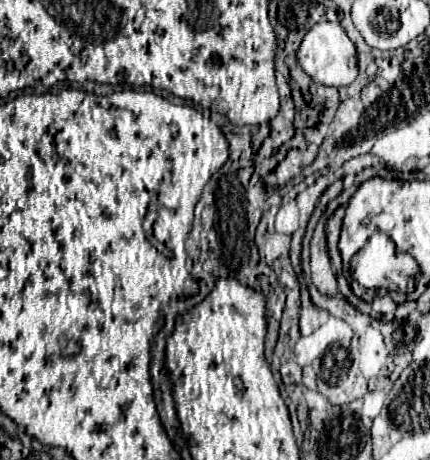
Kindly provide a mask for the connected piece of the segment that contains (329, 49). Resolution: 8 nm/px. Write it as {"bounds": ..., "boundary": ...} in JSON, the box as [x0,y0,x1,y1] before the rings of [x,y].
{"bounds":[299,22,359,86],"boundary":[[[319,22],[315,24],[303,38],[299,48],[299,66],[311,76],[315,84],[323,86],[349,86],[355,82],[359,74],[357,66],[357,48],[345,34],[339,22]]]}

